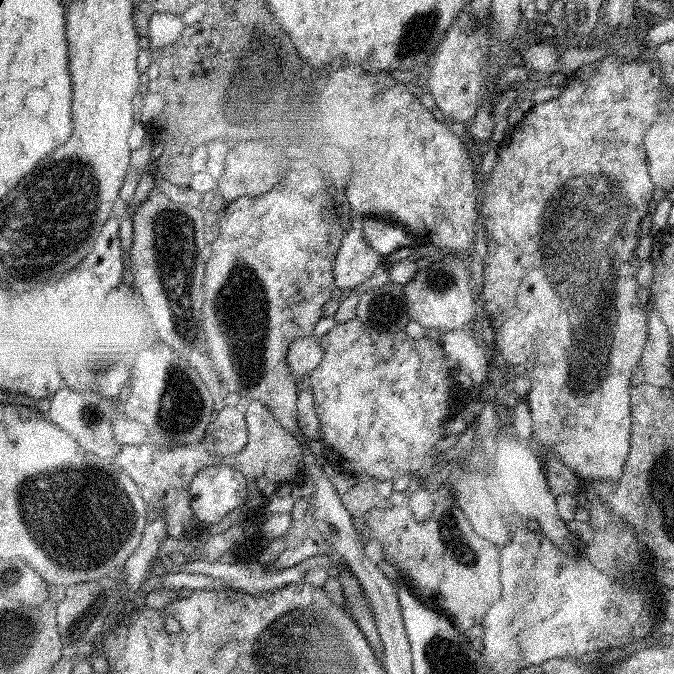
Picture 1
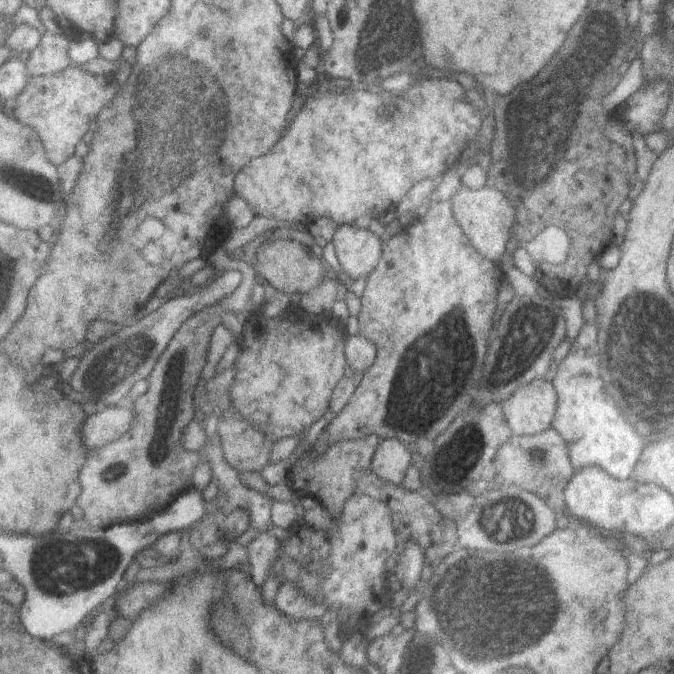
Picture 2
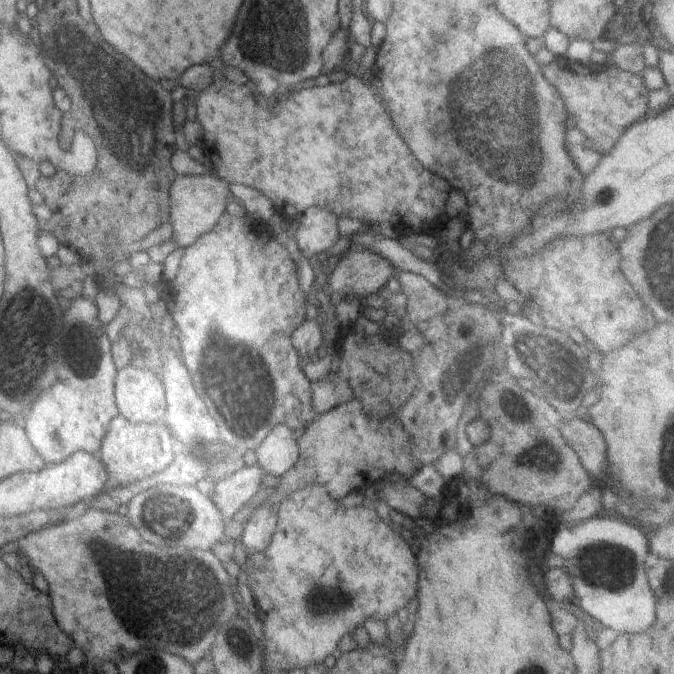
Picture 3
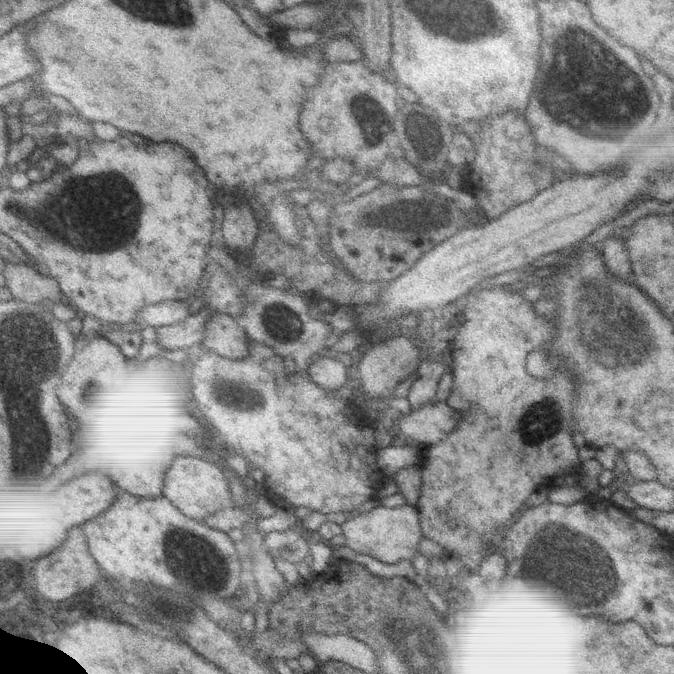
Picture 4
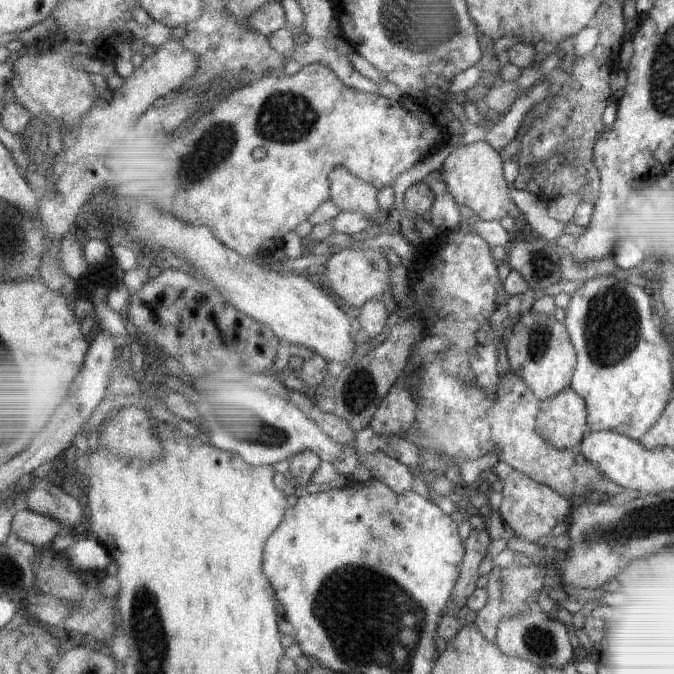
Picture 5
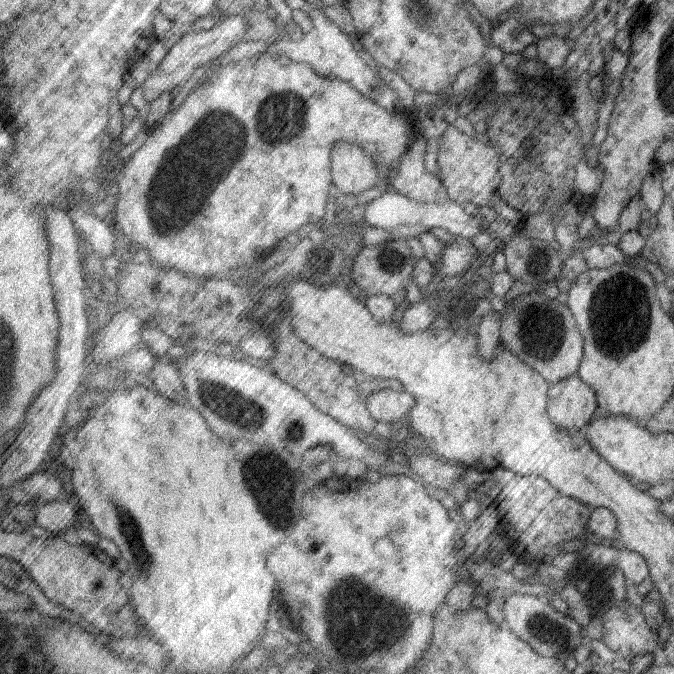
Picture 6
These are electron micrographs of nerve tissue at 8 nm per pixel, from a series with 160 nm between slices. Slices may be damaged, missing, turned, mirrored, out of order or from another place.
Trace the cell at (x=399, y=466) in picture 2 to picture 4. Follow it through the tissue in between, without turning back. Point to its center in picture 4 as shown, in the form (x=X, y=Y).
(x=222, y=333)

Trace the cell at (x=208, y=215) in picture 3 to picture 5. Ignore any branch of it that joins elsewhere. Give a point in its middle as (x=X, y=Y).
(x=473, y=174)

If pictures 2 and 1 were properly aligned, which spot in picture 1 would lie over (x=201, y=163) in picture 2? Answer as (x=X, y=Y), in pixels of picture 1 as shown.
(x=539, y=250)

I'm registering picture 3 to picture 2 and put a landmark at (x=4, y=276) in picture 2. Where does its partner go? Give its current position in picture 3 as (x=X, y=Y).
(x=669, y=276)

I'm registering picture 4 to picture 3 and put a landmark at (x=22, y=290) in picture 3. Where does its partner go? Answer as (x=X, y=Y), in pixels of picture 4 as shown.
(x=209, y=629)

